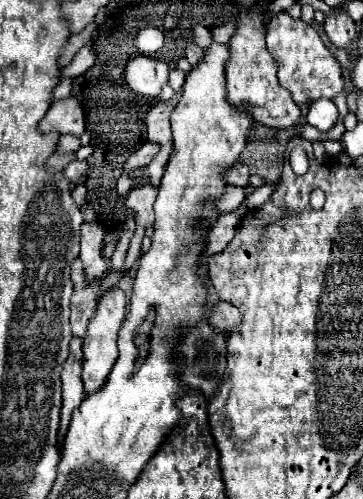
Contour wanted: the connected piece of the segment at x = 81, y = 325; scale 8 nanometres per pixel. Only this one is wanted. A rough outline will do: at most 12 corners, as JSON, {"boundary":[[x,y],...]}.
{"boundary":[[82,262],[71,264],[72,334],[84,338],[103,278],[90,283]]}

